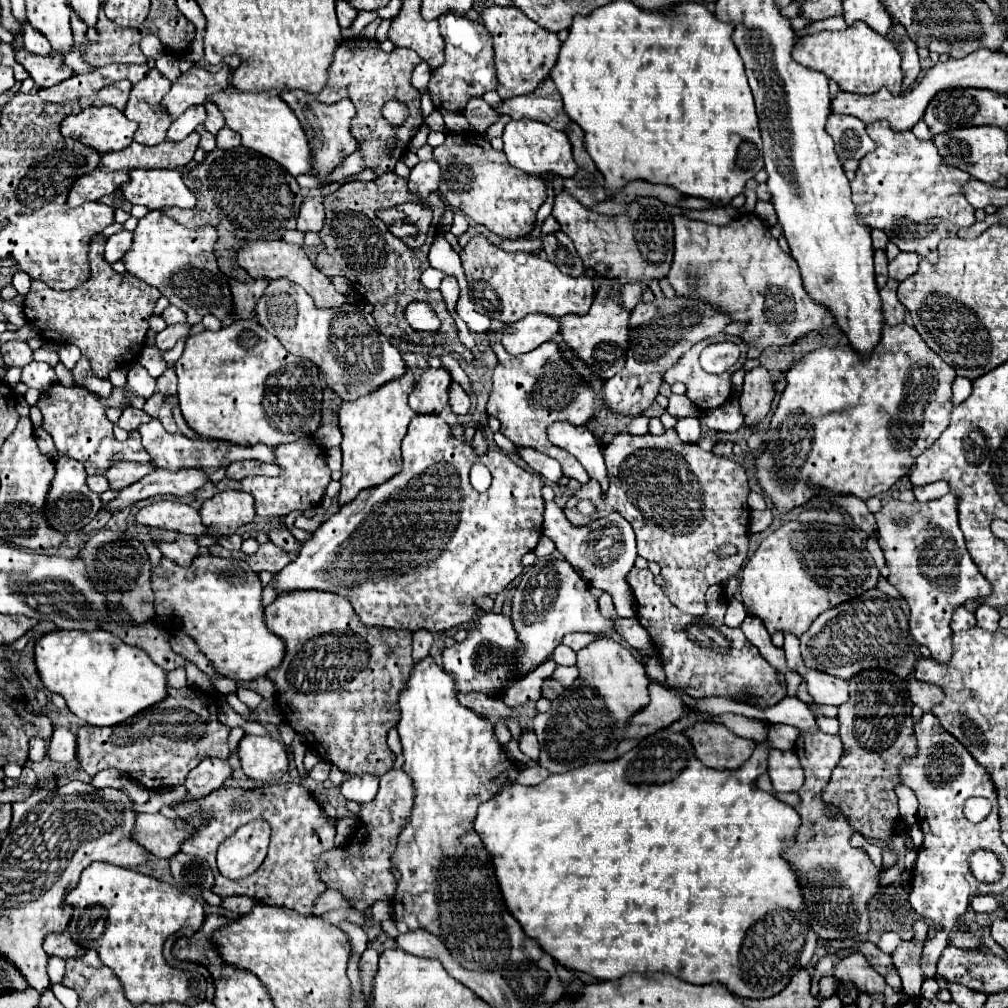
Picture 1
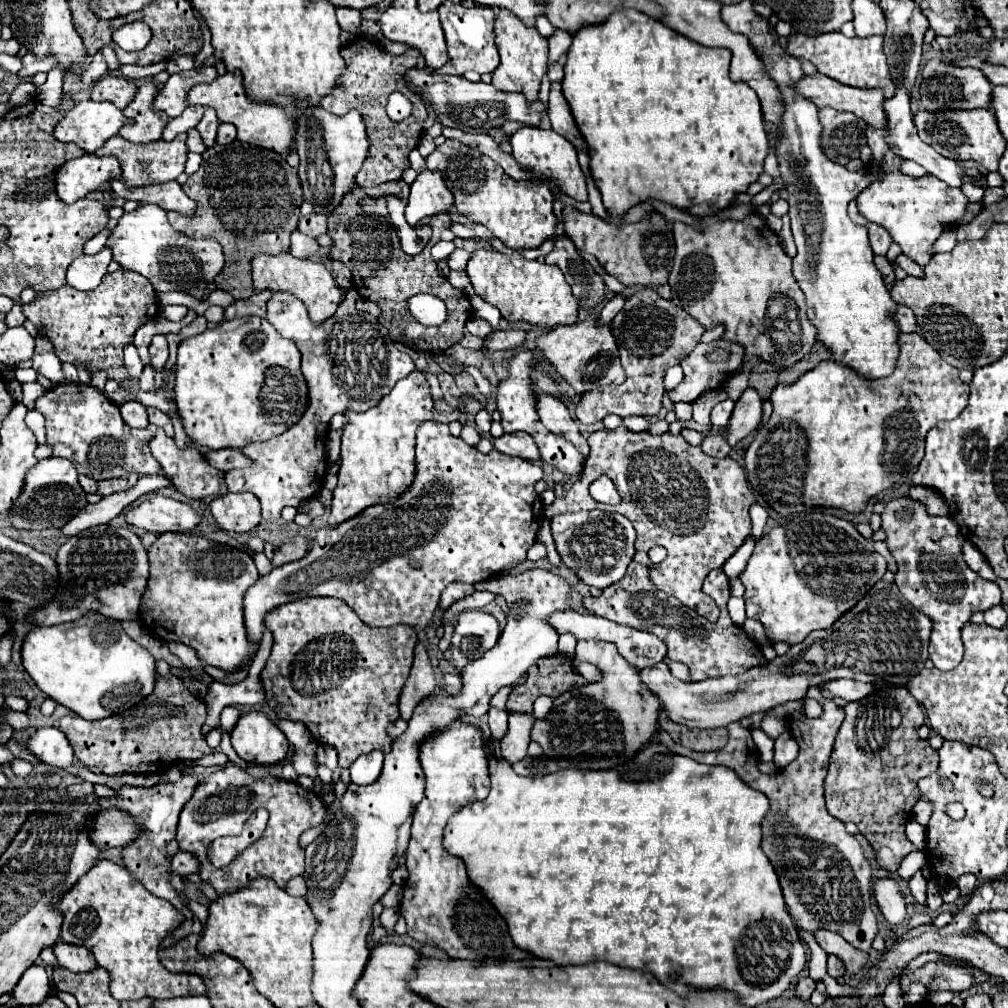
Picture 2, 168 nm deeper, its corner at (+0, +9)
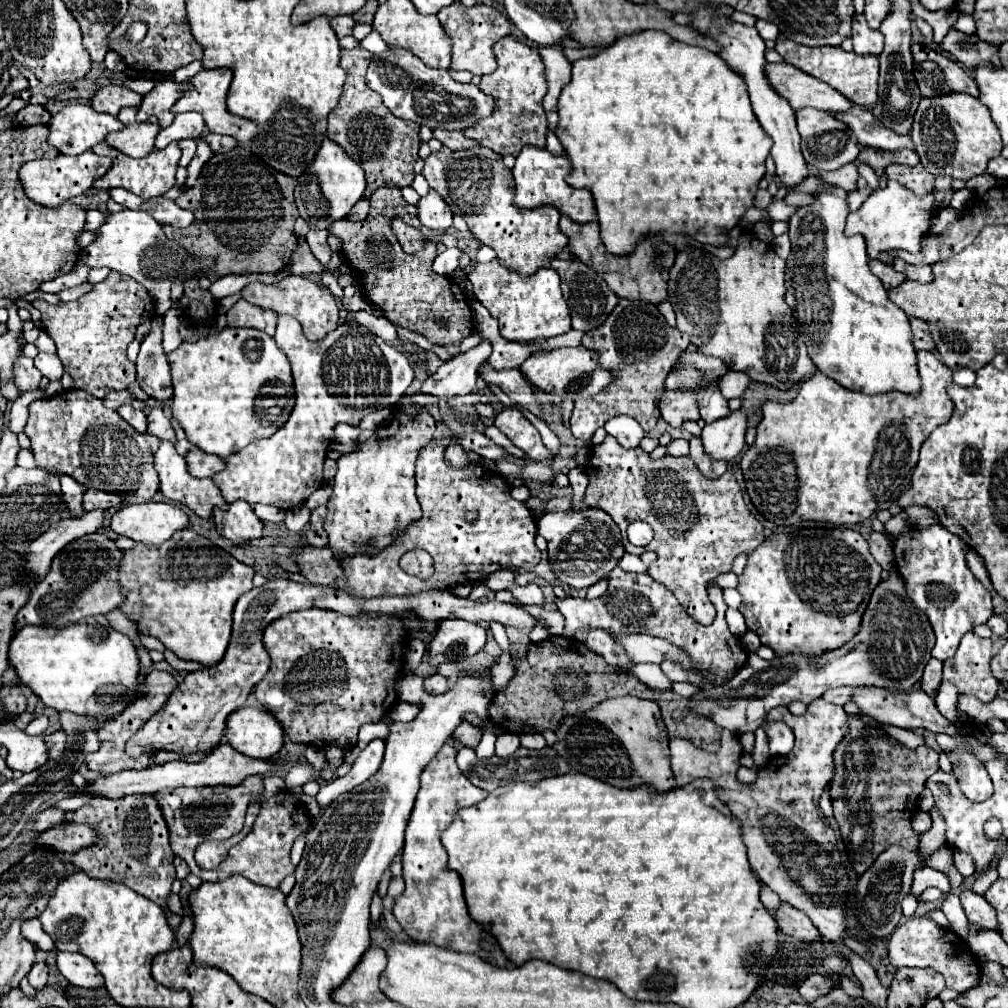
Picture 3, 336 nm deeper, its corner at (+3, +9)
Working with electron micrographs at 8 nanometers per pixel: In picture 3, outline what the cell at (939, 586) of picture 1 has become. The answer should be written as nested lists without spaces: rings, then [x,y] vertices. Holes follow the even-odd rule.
[[[933,524],[925,530],[917,528],[907,530],[895,540],[893,550],[909,598],[927,614],[935,630],[937,644],[931,652],[933,658],[937,660],[951,658],[957,652],[963,634],[971,632],[979,624],[985,624],[993,616],[991,594],[971,574],[965,562],[965,552],[969,550],[969,546],[963,544],[959,536],[947,532],[947,528],[943,528],[941,524]]]

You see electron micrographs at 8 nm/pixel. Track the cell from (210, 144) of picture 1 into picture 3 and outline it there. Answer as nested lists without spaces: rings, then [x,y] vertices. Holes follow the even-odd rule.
[[[183,140],[183,142],[179,142],[179,148],[181,148],[181,152],[183,152],[179,166],[189,166],[191,158],[195,156],[195,150],[197,150],[197,142],[195,142],[195,140]]]

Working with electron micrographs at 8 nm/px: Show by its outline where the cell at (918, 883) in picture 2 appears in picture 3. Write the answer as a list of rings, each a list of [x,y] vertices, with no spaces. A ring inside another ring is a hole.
[[[933,806],[929,814],[933,818],[933,826],[931,826],[931,830],[927,830],[921,836],[921,844],[919,844],[919,852],[923,866],[925,866],[925,861],[937,848],[945,846],[945,842],[943,842],[943,818],[939,818],[937,806]]]

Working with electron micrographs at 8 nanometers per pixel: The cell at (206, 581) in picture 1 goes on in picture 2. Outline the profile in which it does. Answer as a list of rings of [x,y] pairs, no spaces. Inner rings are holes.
[[[160,534],[158,540],[148,548],[150,578],[148,588],[142,596],[140,618],[142,622],[164,642],[182,642],[198,652],[198,656],[220,670],[236,672],[242,670],[258,652],[260,644],[248,638],[244,626],[244,594],[260,578],[252,556],[244,550],[236,550],[226,544],[218,544],[194,534]]]

